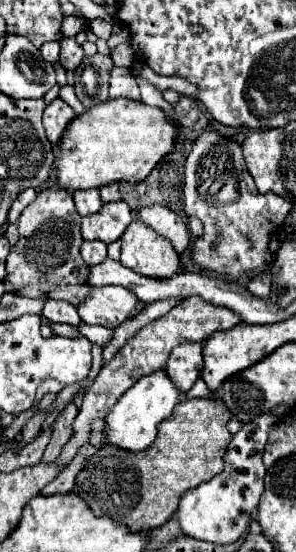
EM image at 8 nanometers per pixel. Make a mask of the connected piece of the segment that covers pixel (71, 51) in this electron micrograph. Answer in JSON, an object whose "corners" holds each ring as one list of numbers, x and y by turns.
{"corners":[[75,38,61,40,61,66,65,70,75,70,83,58,85,58,83,46]]}

